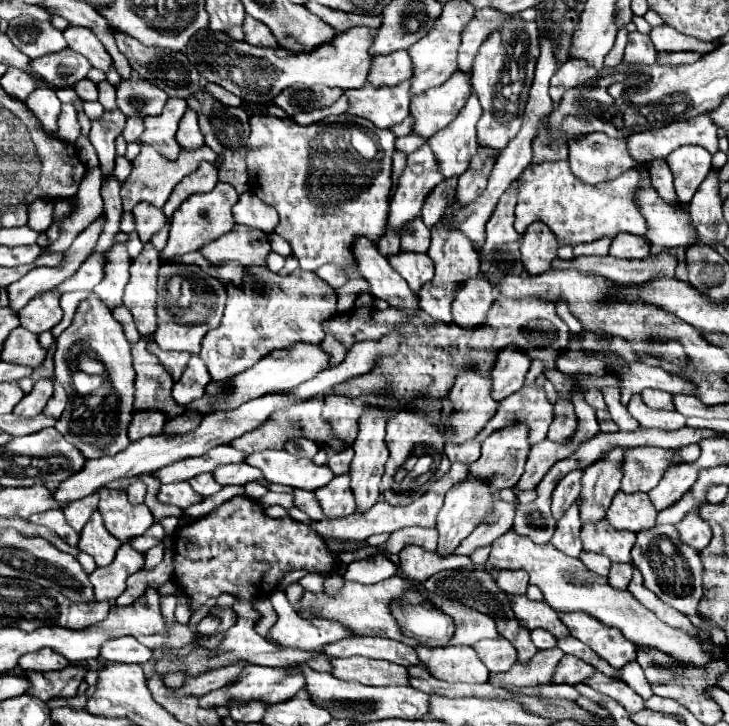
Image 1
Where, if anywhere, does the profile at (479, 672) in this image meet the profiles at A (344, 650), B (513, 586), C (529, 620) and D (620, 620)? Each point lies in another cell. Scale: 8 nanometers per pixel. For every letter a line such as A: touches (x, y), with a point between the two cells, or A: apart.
A: touches (416, 655)
B: apart
C: apart
D: apart

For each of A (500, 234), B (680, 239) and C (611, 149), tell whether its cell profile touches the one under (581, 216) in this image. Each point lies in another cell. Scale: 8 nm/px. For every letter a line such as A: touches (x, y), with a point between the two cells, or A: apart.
A: touches (514, 210)
B: touches (636, 202)
C: touches (596, 183)

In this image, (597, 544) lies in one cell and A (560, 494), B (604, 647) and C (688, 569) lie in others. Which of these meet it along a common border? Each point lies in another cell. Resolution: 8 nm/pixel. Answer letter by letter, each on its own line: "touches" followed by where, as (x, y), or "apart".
A: apart
B: apart
C: touches (632, 548)

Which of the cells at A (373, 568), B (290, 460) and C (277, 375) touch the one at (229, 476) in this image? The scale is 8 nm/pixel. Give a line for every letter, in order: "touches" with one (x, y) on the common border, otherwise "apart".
A: apart
B: touches (255, 467)
C: apart

